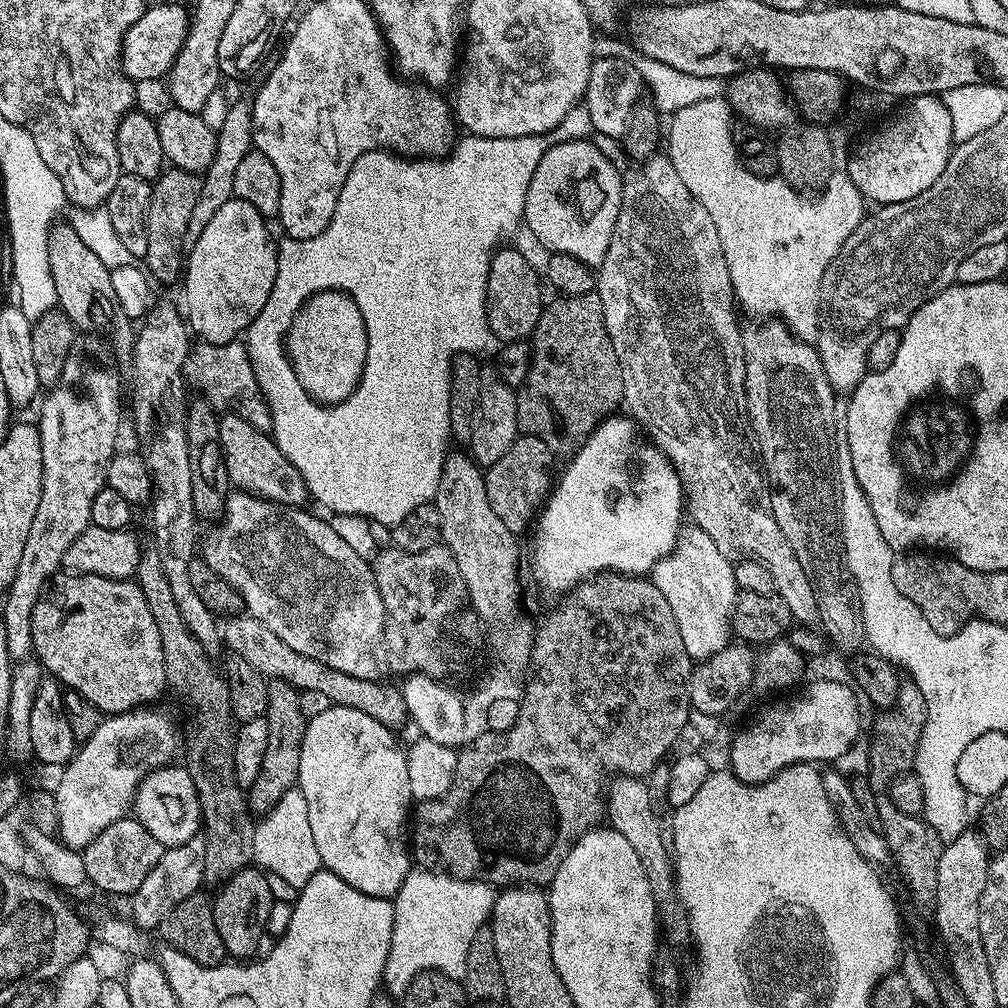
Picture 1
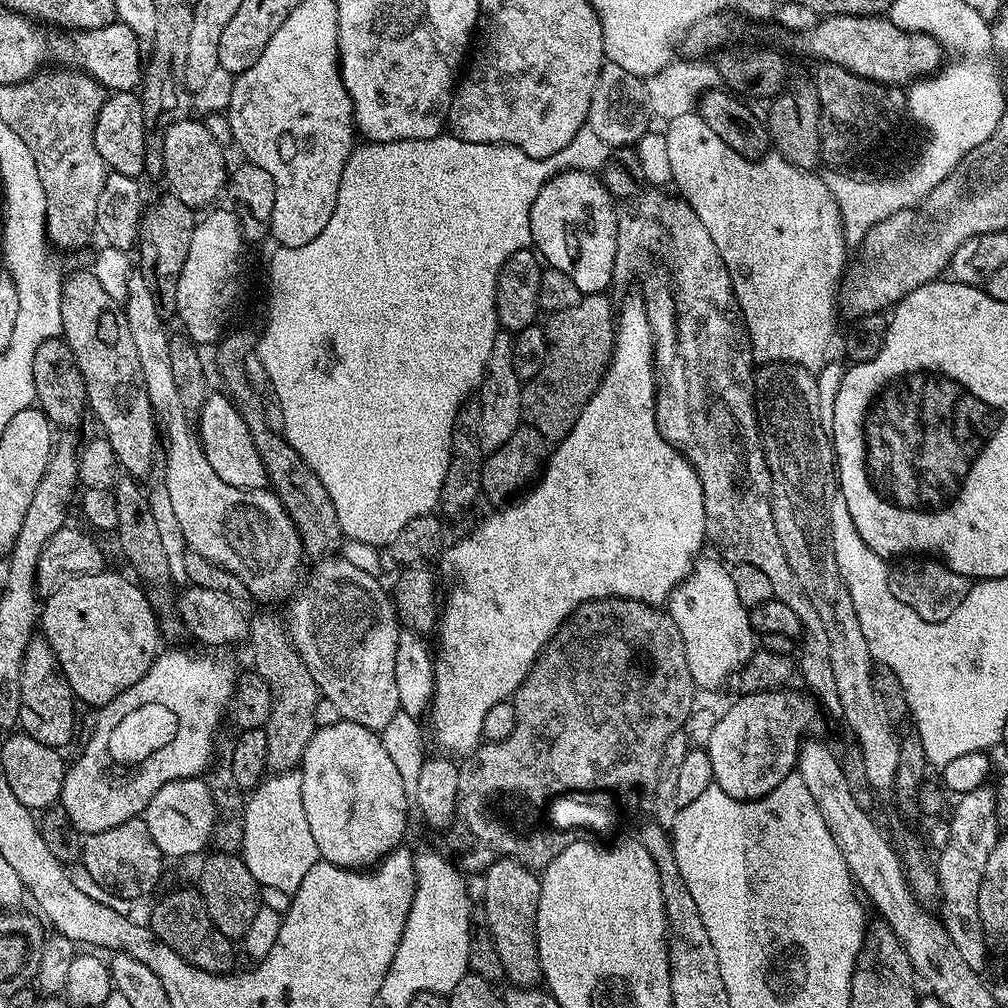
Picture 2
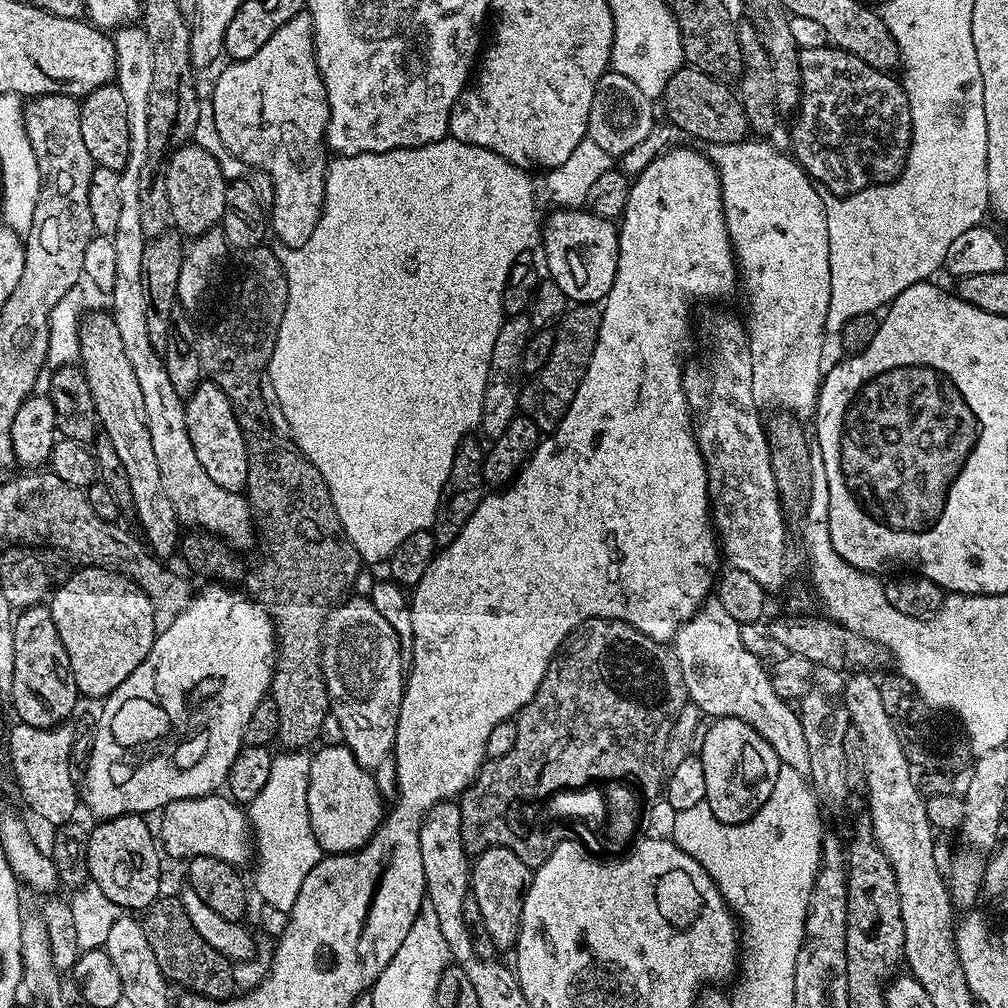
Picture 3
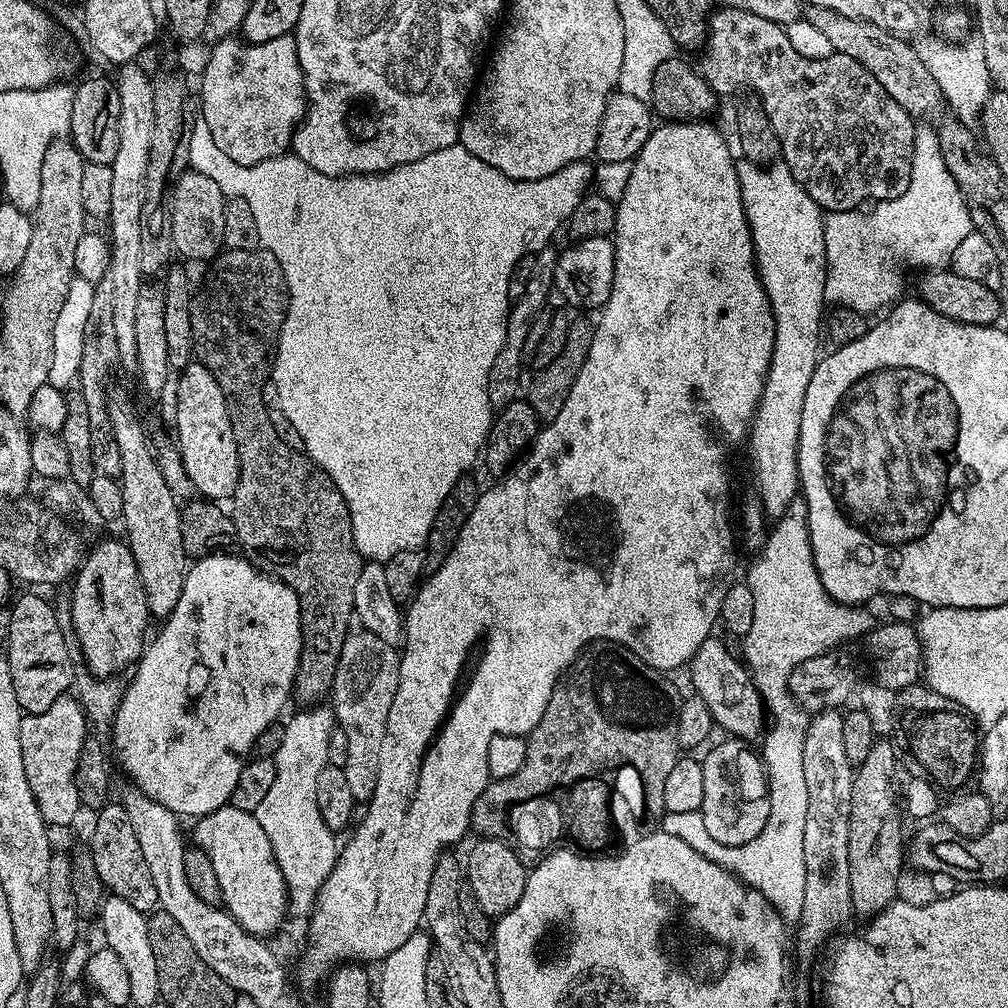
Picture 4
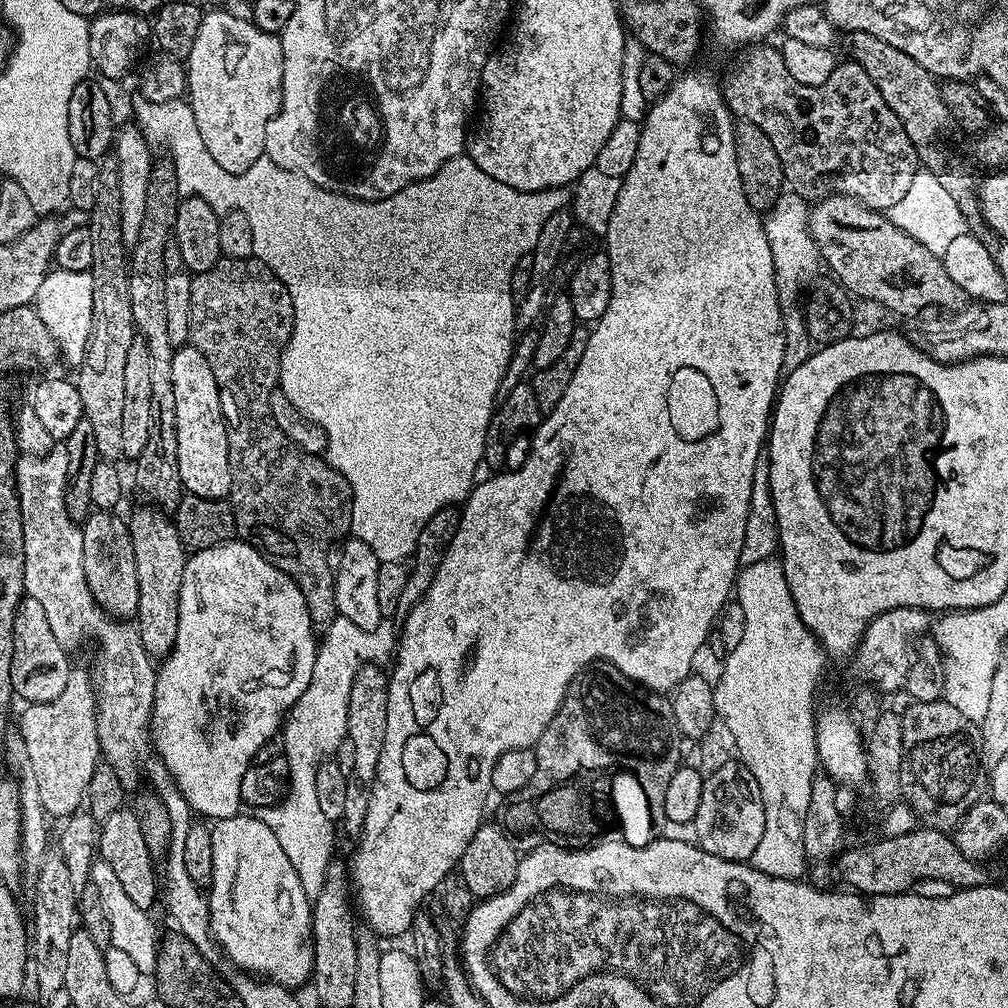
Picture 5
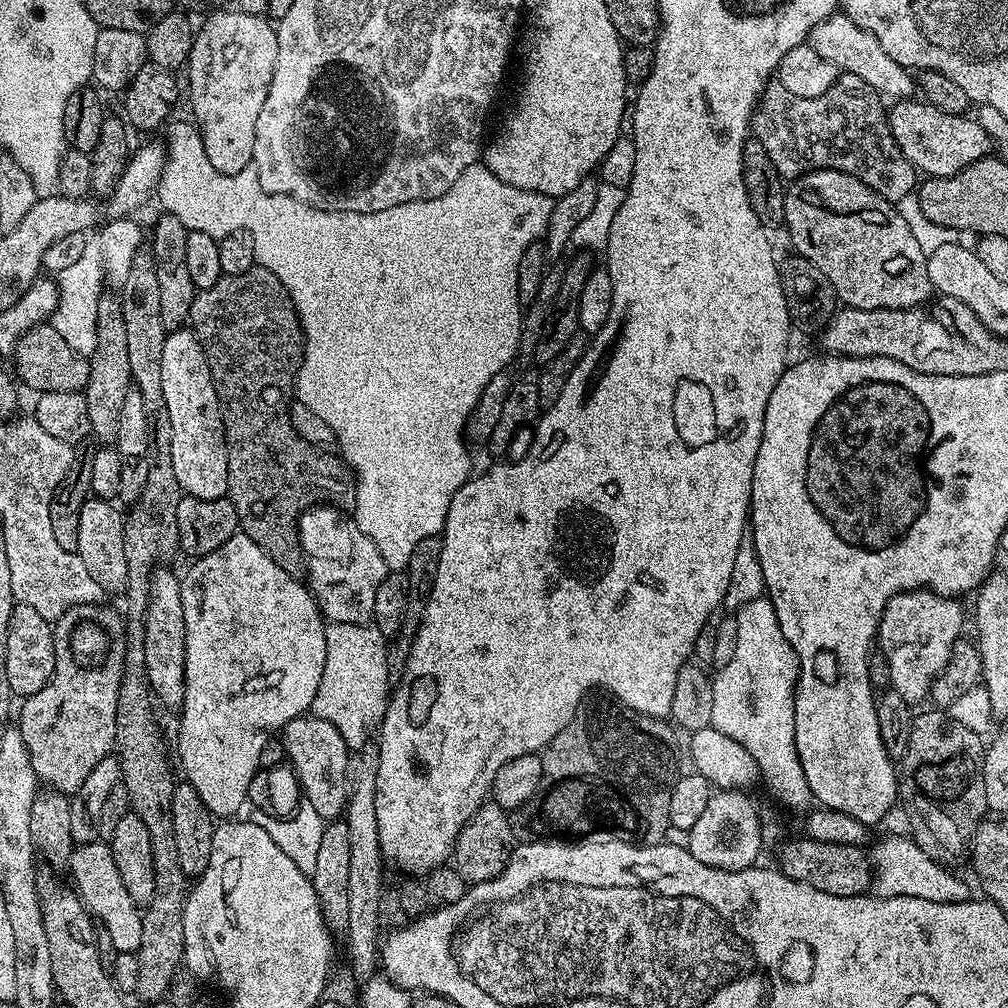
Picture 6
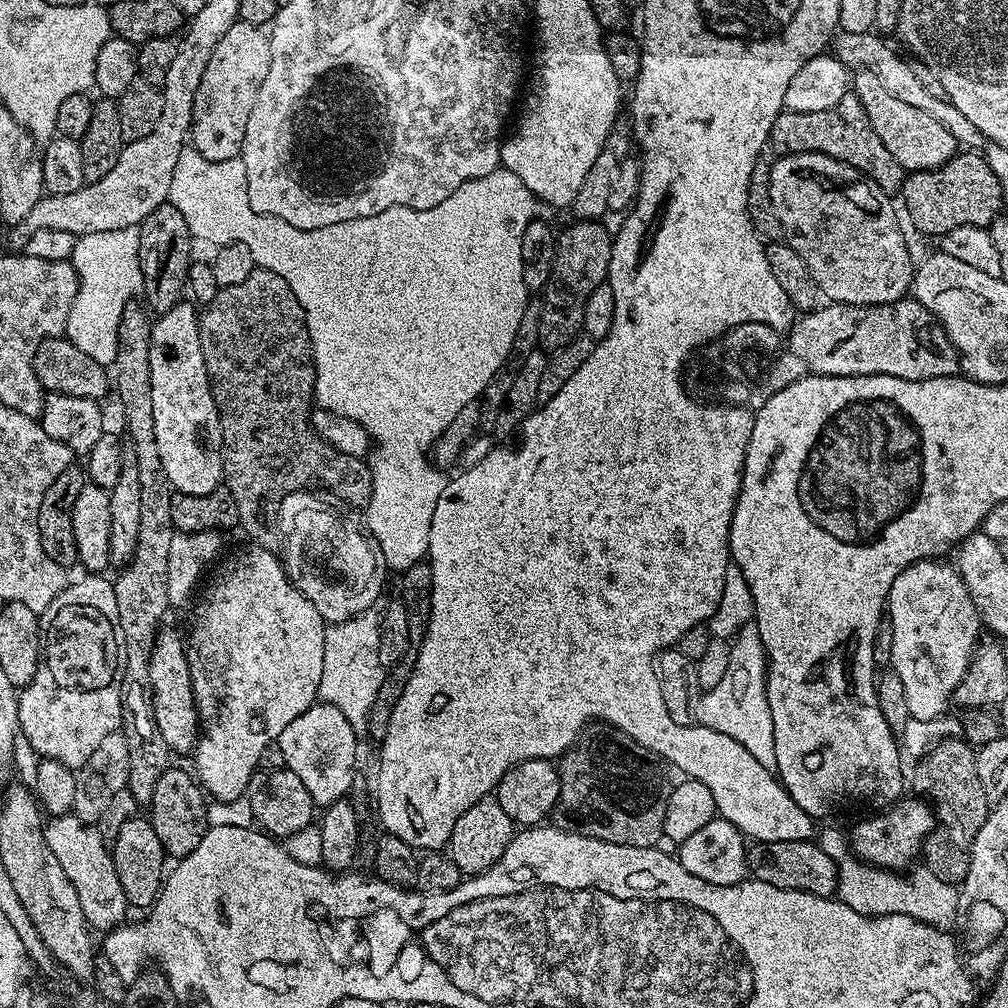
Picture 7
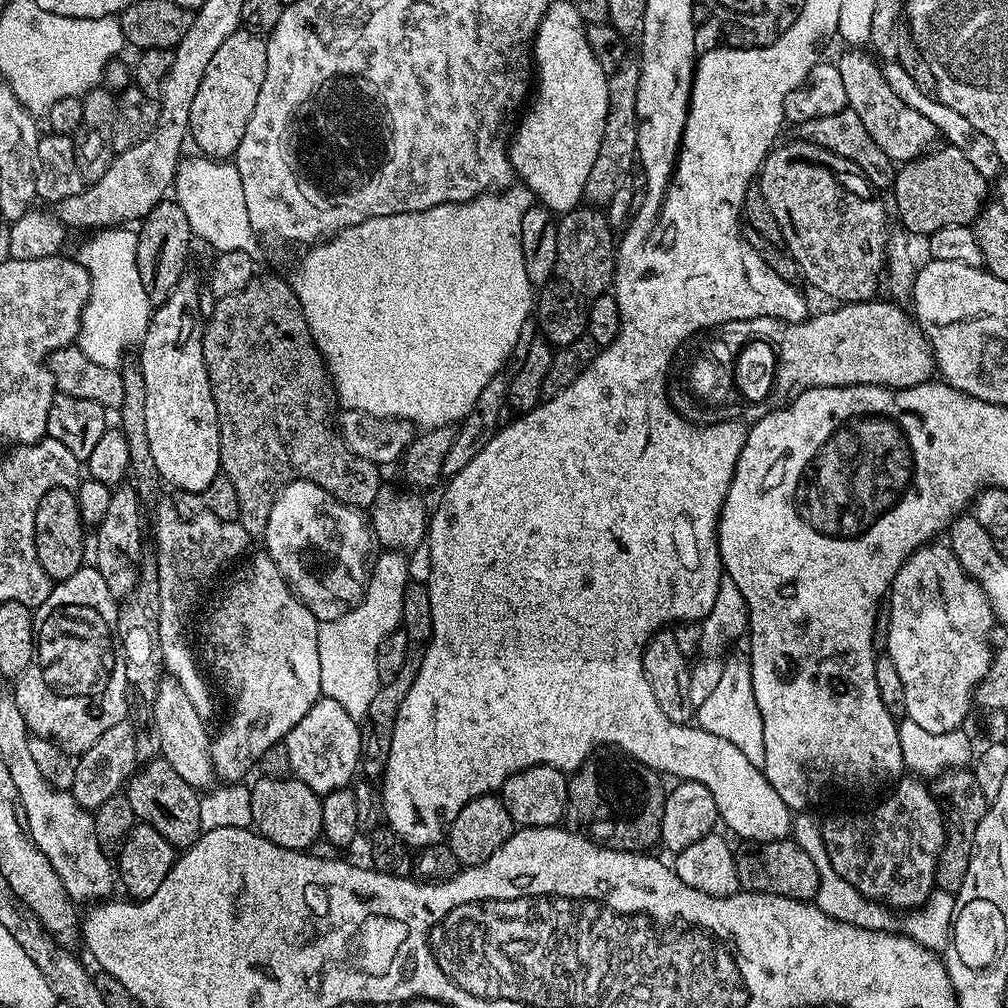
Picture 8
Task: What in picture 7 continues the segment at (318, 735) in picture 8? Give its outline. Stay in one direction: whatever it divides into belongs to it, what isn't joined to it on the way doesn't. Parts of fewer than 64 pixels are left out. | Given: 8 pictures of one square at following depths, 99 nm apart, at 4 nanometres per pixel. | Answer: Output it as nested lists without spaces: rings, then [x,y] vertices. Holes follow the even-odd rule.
[[[317,702],[282,730],[278,743],[284,767],[298,774],[302,786],[310,790],[313,805],[327,806],[345,799],[356,780],[356,740],[358,734],[350,722],[346,722],[346,714],[342,714],[342,710]]]

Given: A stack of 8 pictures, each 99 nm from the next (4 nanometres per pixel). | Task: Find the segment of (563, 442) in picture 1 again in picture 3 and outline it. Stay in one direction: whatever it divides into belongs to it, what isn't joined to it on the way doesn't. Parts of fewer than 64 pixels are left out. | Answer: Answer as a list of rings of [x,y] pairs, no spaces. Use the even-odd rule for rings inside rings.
[[[575,305],[567,309],[558,322],[558,331],[547,365],[535,373],[521,387],[520,407],[523,415],[528,415],[541,433],[555,431],[573,401],[577,387],[588,368],[594,346],[597,344],[598,330],[601,328],[601,309],[597,305]]]

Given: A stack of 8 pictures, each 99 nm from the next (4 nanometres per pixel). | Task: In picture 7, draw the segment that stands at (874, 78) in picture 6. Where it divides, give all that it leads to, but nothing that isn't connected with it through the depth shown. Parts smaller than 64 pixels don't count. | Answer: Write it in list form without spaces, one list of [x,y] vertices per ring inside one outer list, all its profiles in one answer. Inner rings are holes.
[[[875,31],[863,32],[862,34],[840,32],[834,40],[834,55],[843,64],[848,65],[849,69],[872,72],[880,79],[882,86],[886,86],[886,90],[890,90],[890,94],[894,94],[894,98],[898,98],[910,106],[918,106],[918,110],[926,110],[926,114],[930,114],[930,118],[942,122],[942,126],[946,126],[946,130],[950,130],[954,134],[957,145],[968,150],[983,149],[982,146],[986,144],[986,138],[978,130],[978,126],[974,126],[974,122],[970,122],[970,118],[966,118],[966,114],[960,113],[944,96],[932,96],[930,90],[926,90],[923,88],[922,82],[918,82],[911,63],[907,59],[905,61],[899,60],[895,50],[886,41],[879,40],[876,36],[880,37]]]

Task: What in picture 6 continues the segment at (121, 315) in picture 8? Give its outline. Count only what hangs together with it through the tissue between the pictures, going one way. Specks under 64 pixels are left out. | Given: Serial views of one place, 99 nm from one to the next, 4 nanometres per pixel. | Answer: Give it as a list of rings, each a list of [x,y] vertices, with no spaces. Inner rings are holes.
[[[109,219],[101,223],[88,236],[86,250],[82,250],[82,258],[74,262],[66,270],[55,277],[56,289],[60,292],[56,311],[50,317],[50,323],[66,338],[70,350],[90,357],[96,345],[96,323],[98,322],[98,302],[102,295],[100,283],[104,280],[104,272],[115,282],[123,281],[124,275],[130,270],[130,262],[136,252],[141,251],[140,228],[135,219]]]

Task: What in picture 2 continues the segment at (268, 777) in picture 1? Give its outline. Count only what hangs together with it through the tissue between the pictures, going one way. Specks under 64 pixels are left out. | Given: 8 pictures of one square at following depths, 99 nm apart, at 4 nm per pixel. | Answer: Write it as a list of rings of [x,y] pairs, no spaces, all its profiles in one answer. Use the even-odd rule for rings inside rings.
[[[252,616],[250,641],[252,640],[251,667],[270,686],[270,718],[266,725],[266,762],[268,772],[291,772],[299,769],[300,760],[310,746],[310,738],[316,732],[315,710],[321,698],[320,688],[314,682],[306,662],[298,654],[286,631],[283,619],[276,616]]]

